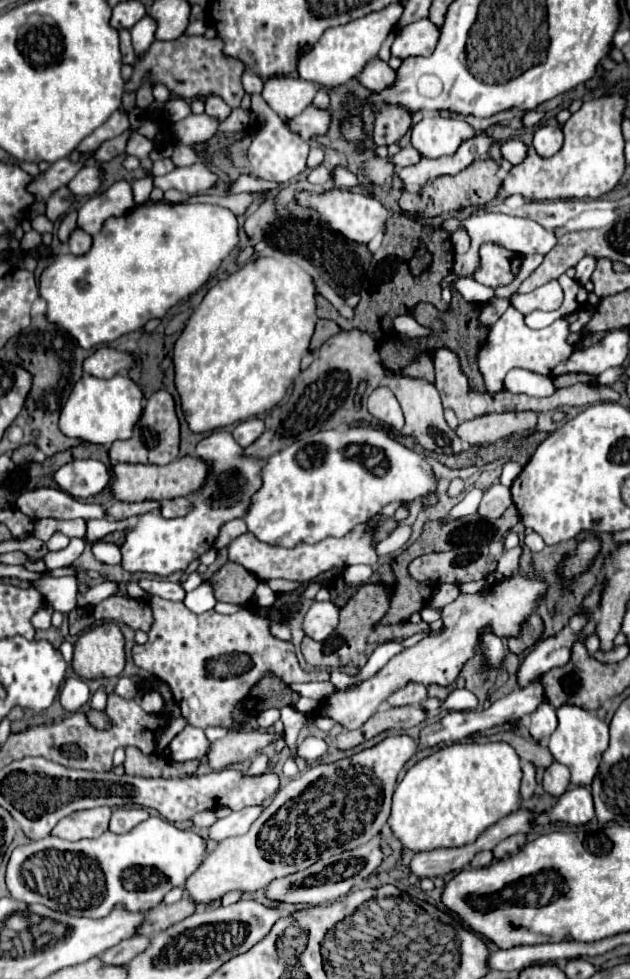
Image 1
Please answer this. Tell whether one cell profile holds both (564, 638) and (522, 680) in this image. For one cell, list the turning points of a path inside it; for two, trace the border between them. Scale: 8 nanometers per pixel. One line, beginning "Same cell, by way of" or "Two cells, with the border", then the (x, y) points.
Same cell, by way of (540, 654)

